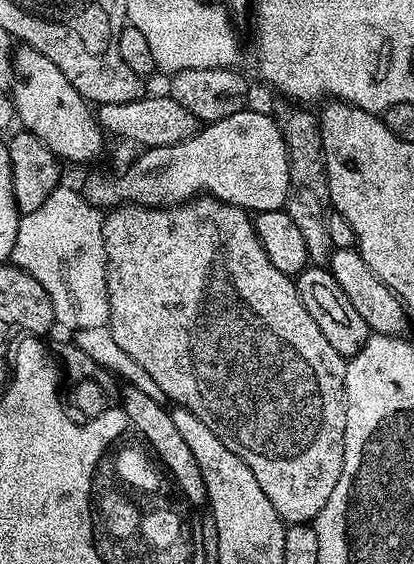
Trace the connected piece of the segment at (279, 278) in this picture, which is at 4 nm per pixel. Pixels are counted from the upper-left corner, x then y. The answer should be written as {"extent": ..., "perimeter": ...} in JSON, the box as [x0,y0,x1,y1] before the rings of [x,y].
{"extent":[102,196,347,523],"perimeter":[[[198,196],[182,205],[165,208],[121,204],[115,205],[111,210],[111,214],[107,213],[102,219],[102,231],[110,309],[108,325],[112,340],[116,340],[116,344],[120,344],[120,348],[124,348],[124,352],[128,352],[128,356],[132,356],[132,360],[140,364],[142,374],[154,381],[153,389],[163,399],[171,398],[175,407],[208,424],[208,428],[216,432],[223,451],[236,452],[236,456],[244,460],[248,468],[252,468],[252,476],[256,476],[260,488],[264,488],[265,501],[272,508],[276,508],[283,522],[313,523],[314,517],[324,508],[324,504],[328,504],[328,496],[332,496],[332,488],[336,488],[336,480],[340,480],[340,468],[344,468],[347,359],[342,358],[340,352],[332,348],[332,344],[328,344],[328,339],[321,334],[316,320],[308,316],[308,308],[304,308],[300,300],[295,279],[280,272],[280,268],[275,268],[272,260],[268,260],[268,252],[264,252],[254,230],[254,219],[246,210],[209,196]]]}

